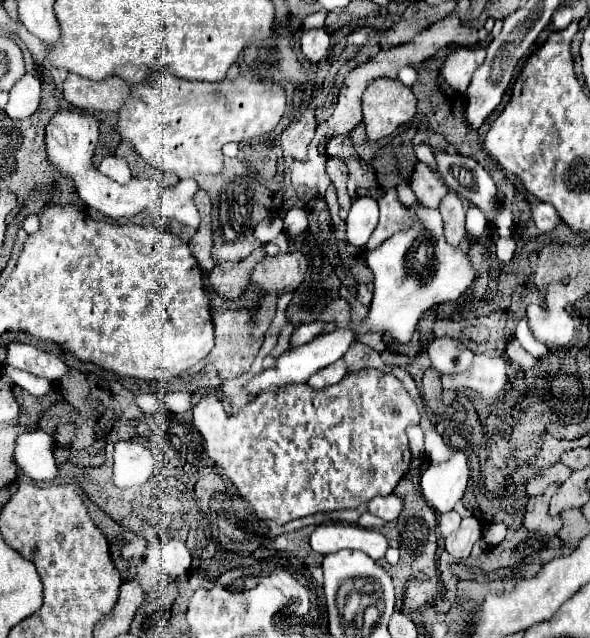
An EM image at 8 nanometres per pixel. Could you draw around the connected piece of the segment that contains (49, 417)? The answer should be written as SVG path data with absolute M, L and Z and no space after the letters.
M57 402L57 404L53 404L53 406L41 416L39 428L45 430L47 434L53 434L59 424L75 422L75 418L77 418L77 410L75 410L71 404L67 404L67 402Z

